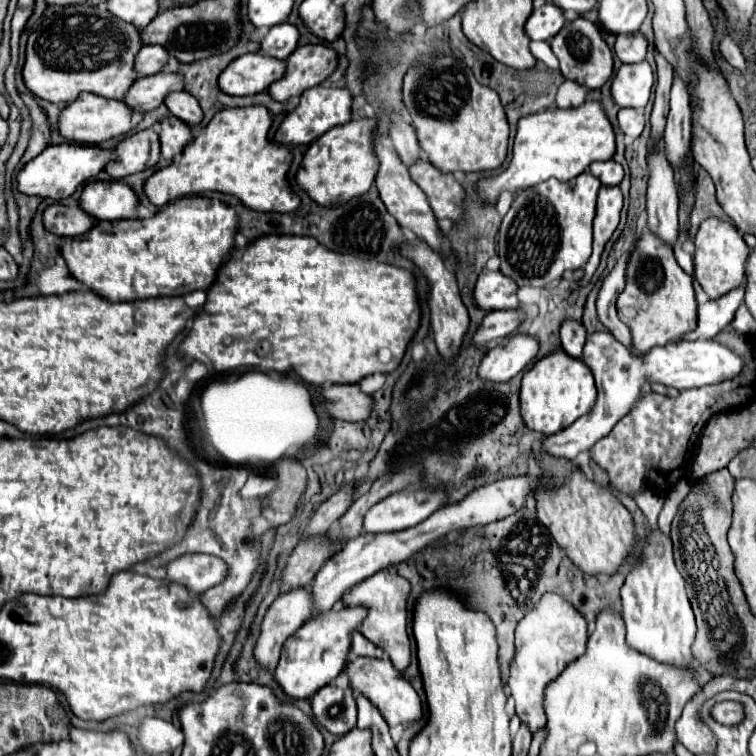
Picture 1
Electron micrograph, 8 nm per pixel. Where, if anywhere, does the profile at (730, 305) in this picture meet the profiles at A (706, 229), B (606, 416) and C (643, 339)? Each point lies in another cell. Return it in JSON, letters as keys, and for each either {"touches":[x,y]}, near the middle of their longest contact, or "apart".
{"A":{"touches":[726,293]},"B":{"touches":[698,339]},"C":{"touches":[696,322]}}

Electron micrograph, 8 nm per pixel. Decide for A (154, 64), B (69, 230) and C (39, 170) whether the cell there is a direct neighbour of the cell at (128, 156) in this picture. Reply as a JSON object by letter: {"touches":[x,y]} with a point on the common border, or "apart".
{"A":"apart","B":"apart","C":{"touches":[110,160]}}

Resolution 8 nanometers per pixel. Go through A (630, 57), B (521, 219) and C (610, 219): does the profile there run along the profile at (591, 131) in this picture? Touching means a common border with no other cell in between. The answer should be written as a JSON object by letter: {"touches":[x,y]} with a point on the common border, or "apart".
{"A":"apart","B":{"touches":[553,177]},"C":"apart"}

